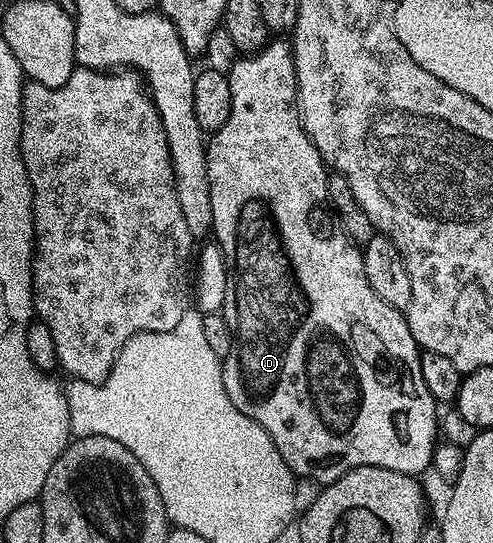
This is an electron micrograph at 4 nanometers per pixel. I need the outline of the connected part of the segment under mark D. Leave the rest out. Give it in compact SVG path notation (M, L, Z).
M268 41L263 49L236 60L227 74L227 79L231 93L229 120L225 120L220 130L212 133L207 142L207 175L213 204L213 220L209 226L210 229L215 229L214 241L221 248L227 265L227 291L221 315L231 329L231 351L221 362L222 388L241 413L261 424L265 432L269 432L277 452L287 467L291 469L292 474L300 478L326 484L335 482L343 474L348 474L358 466L376 466L412 476L422 475L422 470L426 471L430 467L431 457L437 445L437 414L435 418L437 403L429 388L425 388L425 380L421 376L419 363L421 348L409 332L404 311L385 304L385 300L381 300L381 296L377 296L377 292L369 288L369 280L365 280L362 249L343 231L343 223L329 205L328 167L299 122L295 100L295 59L292 43Z

